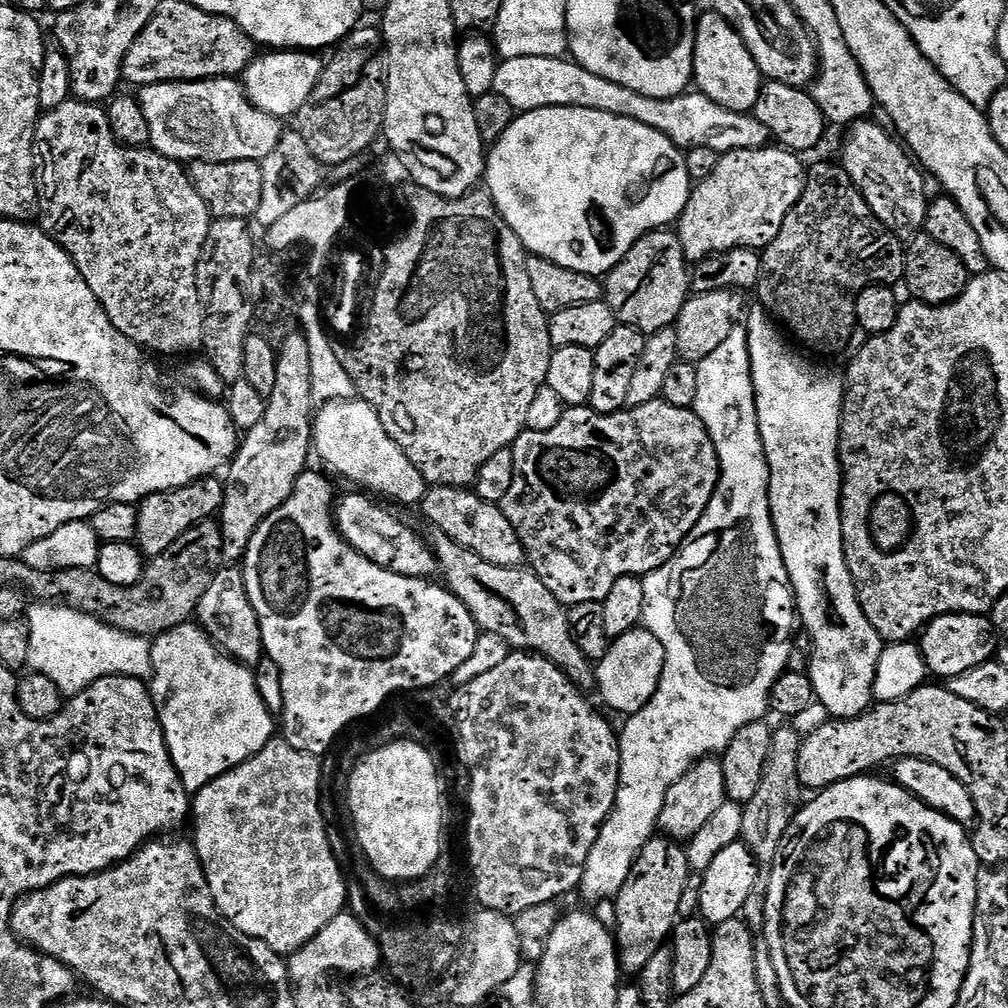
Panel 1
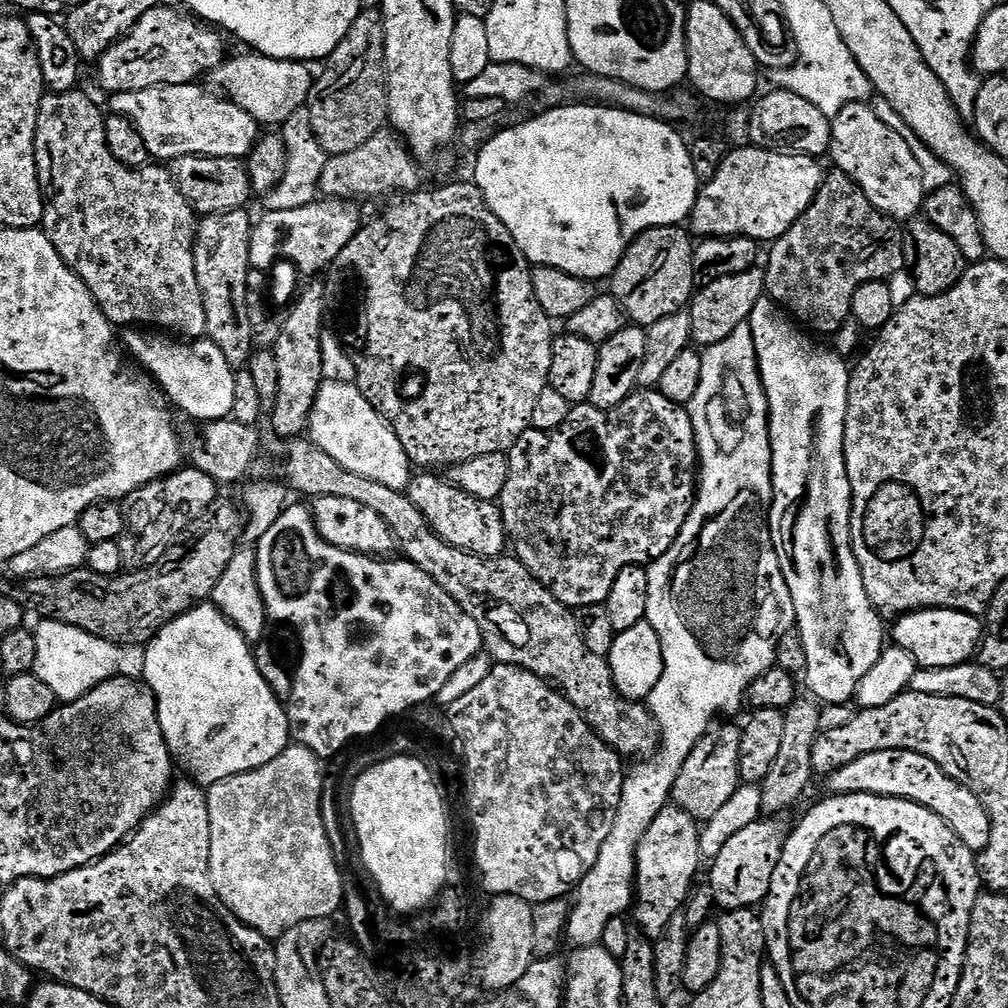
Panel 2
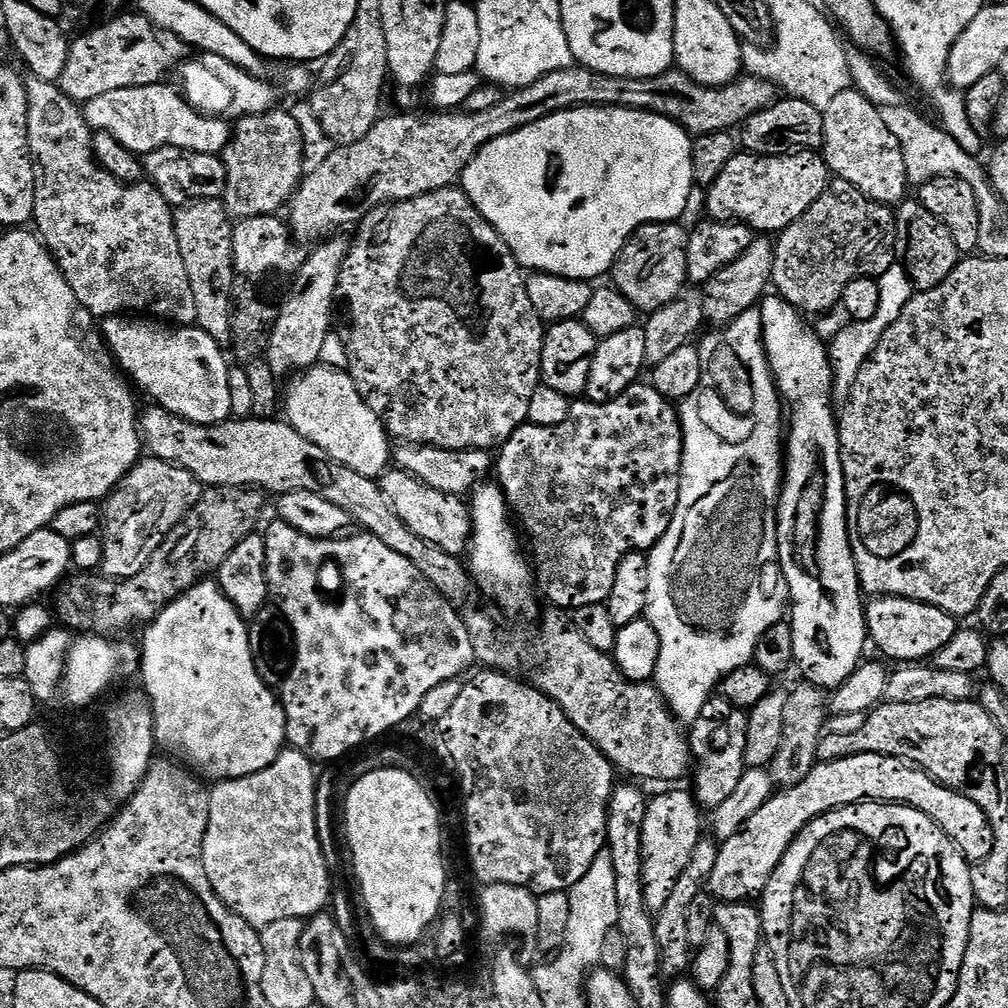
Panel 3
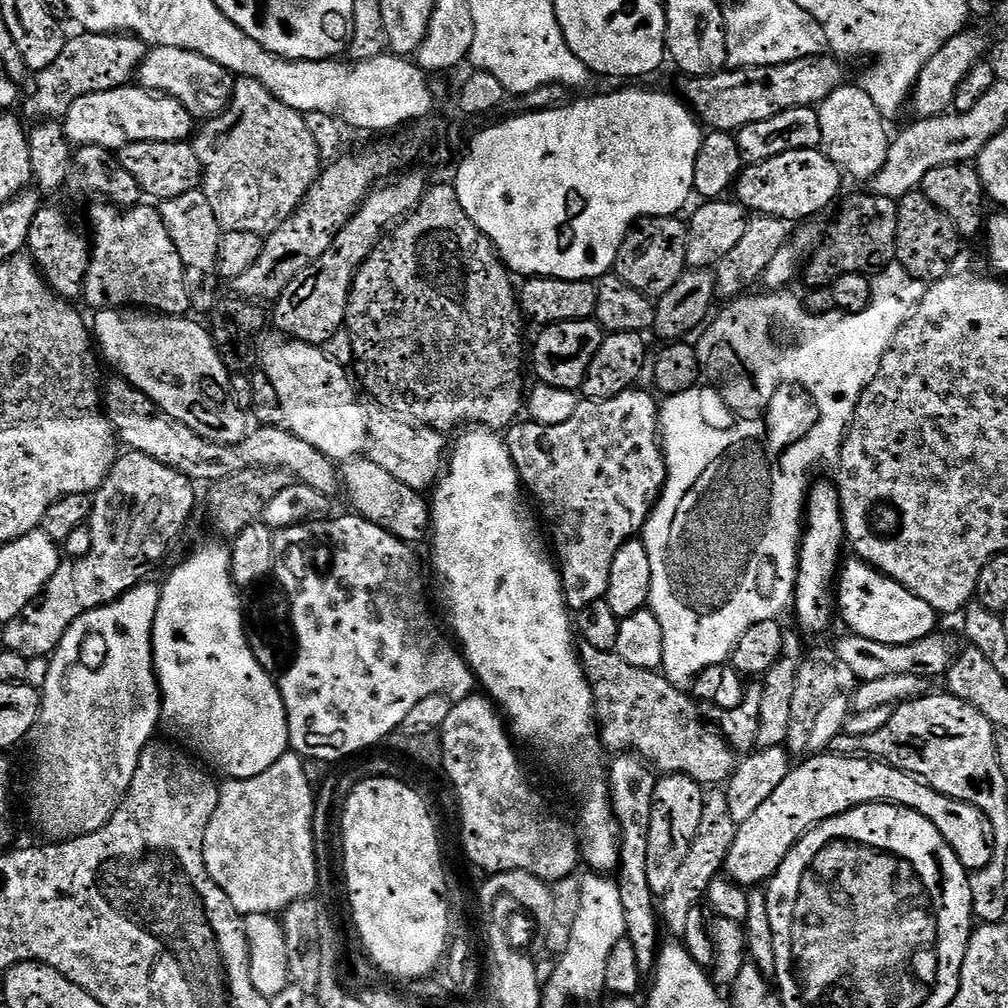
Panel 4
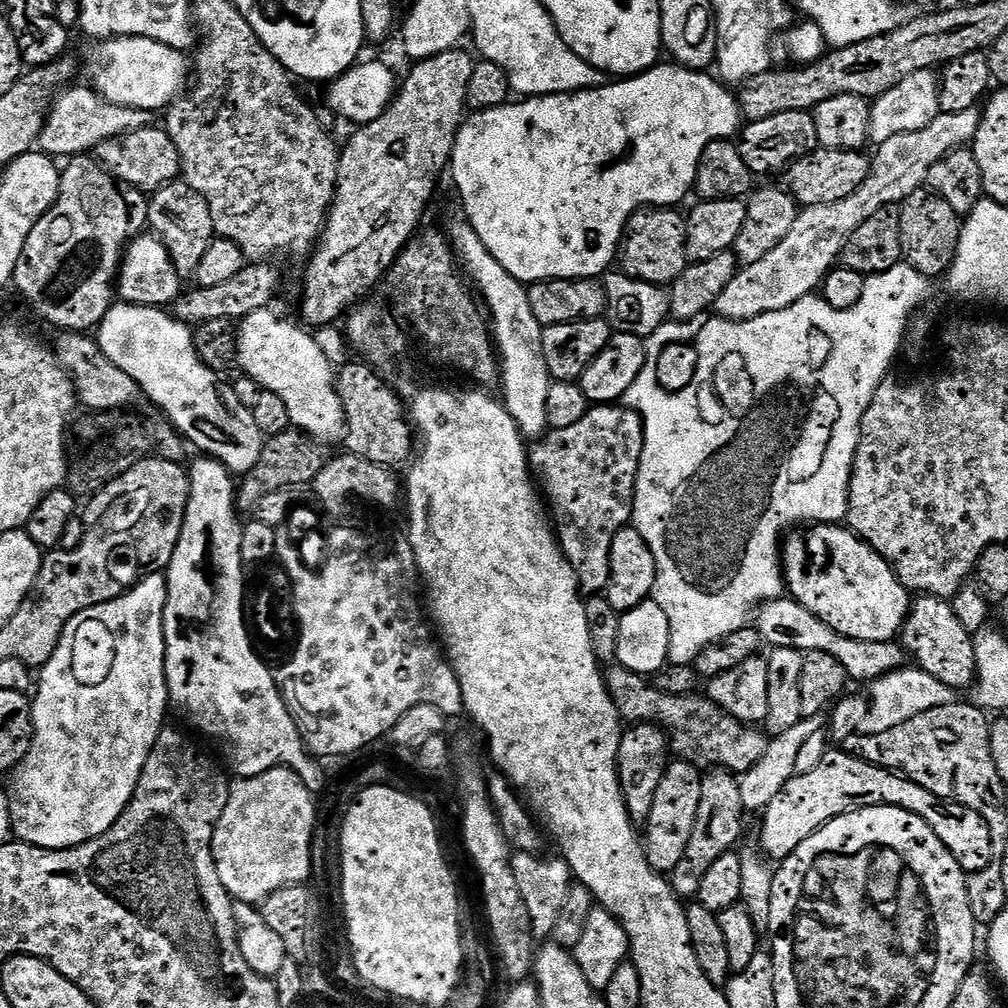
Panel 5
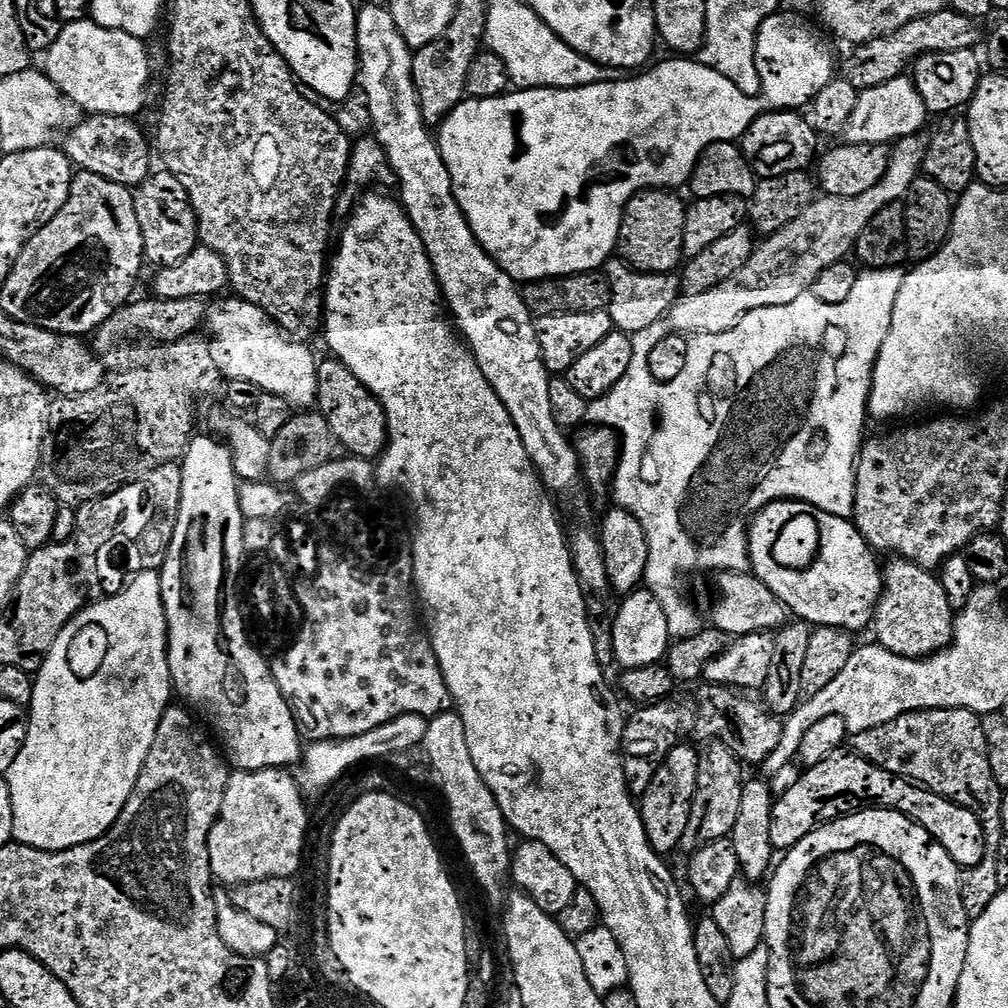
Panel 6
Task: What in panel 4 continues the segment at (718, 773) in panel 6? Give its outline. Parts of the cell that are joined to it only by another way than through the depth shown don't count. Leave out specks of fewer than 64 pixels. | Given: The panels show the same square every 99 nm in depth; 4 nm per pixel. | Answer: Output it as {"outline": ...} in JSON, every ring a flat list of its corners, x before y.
{"outline":[[712,790,705,795,702,806,702,819,698,826,698,834,694,834,694,842,690,842,690,850,686,859,674,877,670,890,659,901,658,915,666,929,667,935,672,938,682,938,686,934,686,921,690,910,698,906,707,897,710,882,714,882,721,875,724,859,730,854,730,846,734,846,736,824,730,814,730,805,724,790]]}

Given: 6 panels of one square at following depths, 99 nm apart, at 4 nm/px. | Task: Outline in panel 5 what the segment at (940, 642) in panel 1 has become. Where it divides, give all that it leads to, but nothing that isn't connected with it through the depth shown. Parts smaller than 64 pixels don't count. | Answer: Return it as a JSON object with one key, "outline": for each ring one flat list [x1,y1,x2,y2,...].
{"outline":[[816,522,789,531,782,544,782,575,791,599,846,638,886,642,896,640,904,628,909,589,896,577,886,558,847,526]]}

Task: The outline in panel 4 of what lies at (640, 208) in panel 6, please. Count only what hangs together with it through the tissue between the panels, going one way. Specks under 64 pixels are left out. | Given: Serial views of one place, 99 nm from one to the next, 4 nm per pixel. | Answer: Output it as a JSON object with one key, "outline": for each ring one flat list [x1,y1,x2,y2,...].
{"outline":[[679,215,644,216,636,221,624,236,622,246,616,255,615,275,626,282,626,286,634,286,642,294,659,298,682,278,688,268,686,262,686,238,688,226]]}

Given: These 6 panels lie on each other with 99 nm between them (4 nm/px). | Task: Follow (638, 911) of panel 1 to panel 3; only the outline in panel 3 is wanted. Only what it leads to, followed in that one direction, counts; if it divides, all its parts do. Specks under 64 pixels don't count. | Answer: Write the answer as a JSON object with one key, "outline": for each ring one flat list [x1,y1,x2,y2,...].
{"outline":[[688,790,664,792,656,797,653,795,648,801,646,822,642,822,642,878,646,906,653,914,666,906,678,878,682,878,682,870,686,870,686,862,690,862,694,854,694,846,698,846,702,839,700,815,702,809,696,803,693,793]]}

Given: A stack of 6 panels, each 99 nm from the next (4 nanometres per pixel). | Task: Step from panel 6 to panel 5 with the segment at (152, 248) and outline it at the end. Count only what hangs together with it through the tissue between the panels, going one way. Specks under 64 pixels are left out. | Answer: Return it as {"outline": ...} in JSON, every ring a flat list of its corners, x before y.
{"outline":[[183,179,174,180,157,192,151,193,148,201,147,227,159,236,177,272,184,278,195,277,203,255,216,236,206,198,202,198,202,194,198,194,198,190,184,183]]}

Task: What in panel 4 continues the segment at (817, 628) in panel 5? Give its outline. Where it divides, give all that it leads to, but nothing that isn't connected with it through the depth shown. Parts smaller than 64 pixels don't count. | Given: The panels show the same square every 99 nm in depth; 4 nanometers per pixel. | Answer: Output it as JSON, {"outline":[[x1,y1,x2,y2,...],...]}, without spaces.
{"outline":[[937,630,932,635,909,644,873,642,870,638,844,634,844,637,836,644,837,658,835,657,835,659,841,665,844,663,860,682,874,678,886,678,893,674,914,674,921,676,923,680,932,682,935,681,935,676,947,677,950,666,956,661,961,651,962,644,959,644,954,637,947,636,943,630]]}

